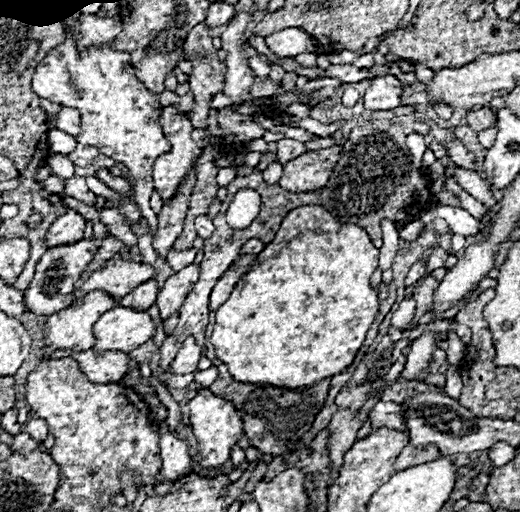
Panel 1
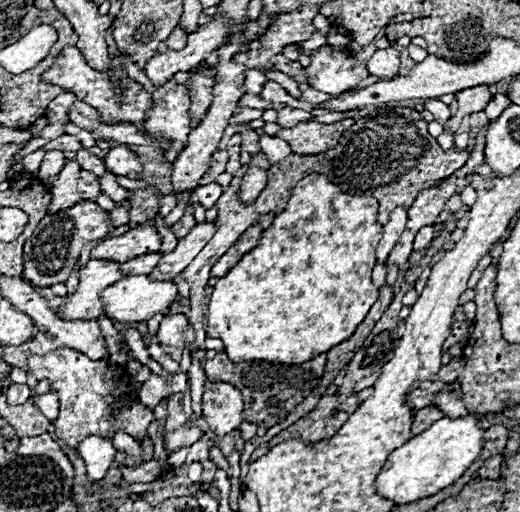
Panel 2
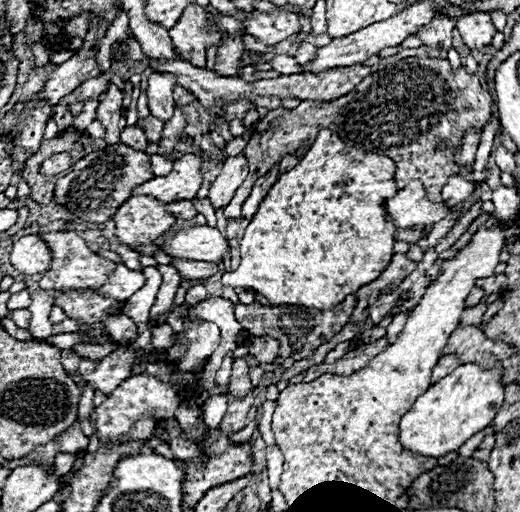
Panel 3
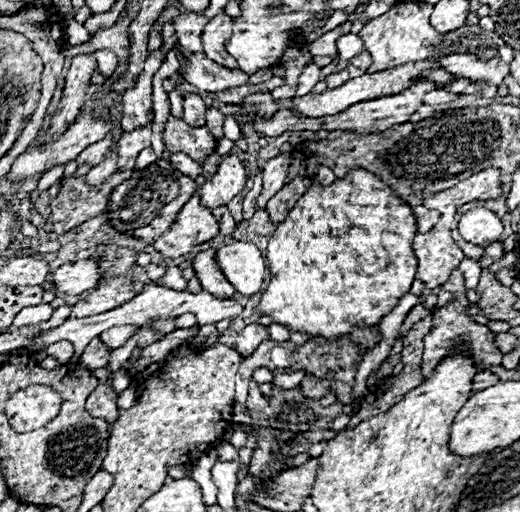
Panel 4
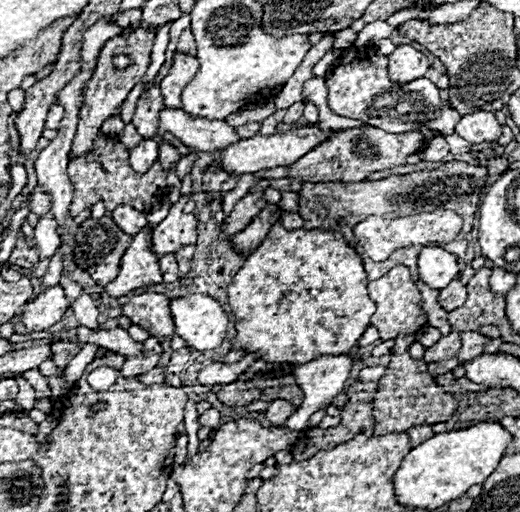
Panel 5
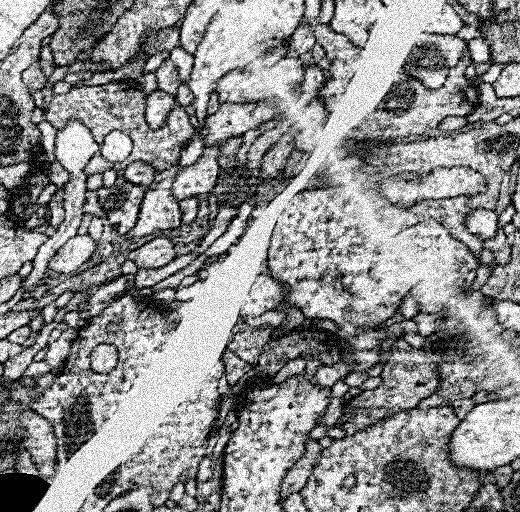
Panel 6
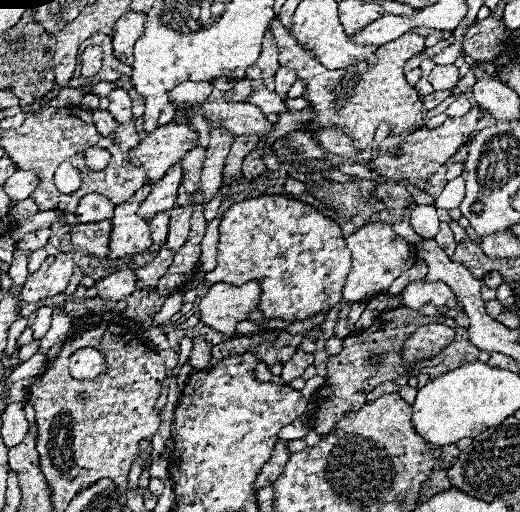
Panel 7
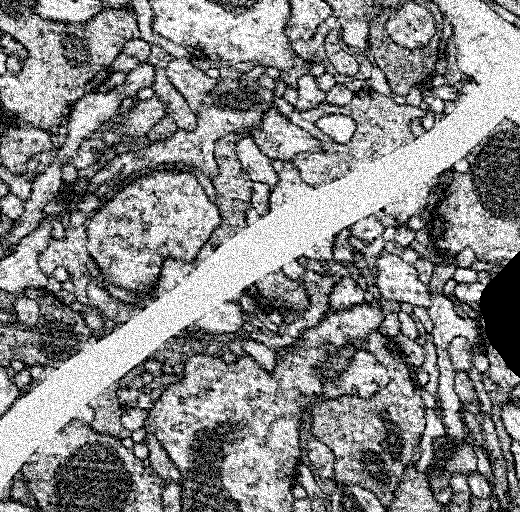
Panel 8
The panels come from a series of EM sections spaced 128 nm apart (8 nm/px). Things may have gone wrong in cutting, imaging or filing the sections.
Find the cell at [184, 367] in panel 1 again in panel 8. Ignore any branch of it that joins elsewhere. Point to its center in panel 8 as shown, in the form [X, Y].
[345, 294]

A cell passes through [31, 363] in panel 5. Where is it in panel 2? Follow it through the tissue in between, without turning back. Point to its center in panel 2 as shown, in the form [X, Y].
[82, 335]

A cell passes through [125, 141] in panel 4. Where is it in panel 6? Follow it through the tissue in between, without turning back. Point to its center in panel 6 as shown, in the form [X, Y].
[120, 106]

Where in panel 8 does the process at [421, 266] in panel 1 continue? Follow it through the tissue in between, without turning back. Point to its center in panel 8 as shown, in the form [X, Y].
[12, 206]

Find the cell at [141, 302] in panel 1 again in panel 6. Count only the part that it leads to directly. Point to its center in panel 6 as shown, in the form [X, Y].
[189, 208]

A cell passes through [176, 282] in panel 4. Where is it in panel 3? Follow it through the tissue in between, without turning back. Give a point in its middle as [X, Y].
[138, 307]

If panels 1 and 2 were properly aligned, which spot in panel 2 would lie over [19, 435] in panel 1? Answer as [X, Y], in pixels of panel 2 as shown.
[21, 417]

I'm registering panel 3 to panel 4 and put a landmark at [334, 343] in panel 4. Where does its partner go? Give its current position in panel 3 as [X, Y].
[312, 305]

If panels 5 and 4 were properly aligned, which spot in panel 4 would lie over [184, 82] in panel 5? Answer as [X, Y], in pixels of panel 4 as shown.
[220, 33]

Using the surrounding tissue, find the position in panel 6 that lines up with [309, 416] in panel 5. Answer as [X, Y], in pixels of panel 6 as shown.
[345, 383]

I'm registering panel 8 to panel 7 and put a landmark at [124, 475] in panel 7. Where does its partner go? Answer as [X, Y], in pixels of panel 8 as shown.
[337, 492]

